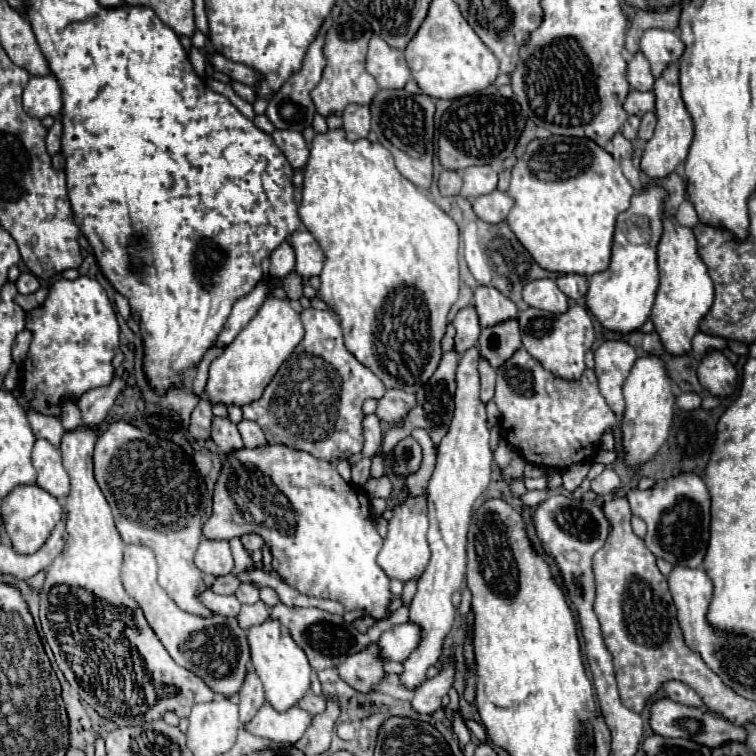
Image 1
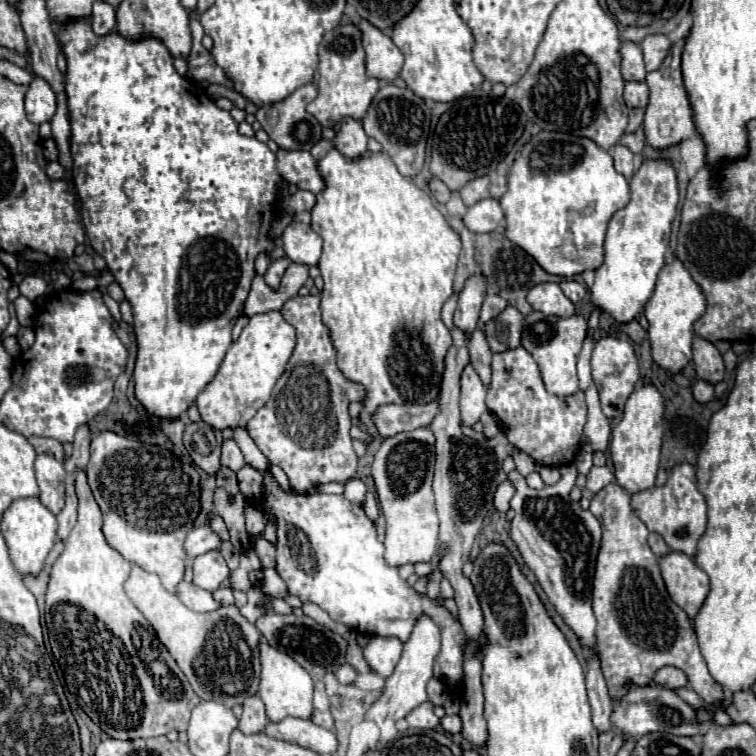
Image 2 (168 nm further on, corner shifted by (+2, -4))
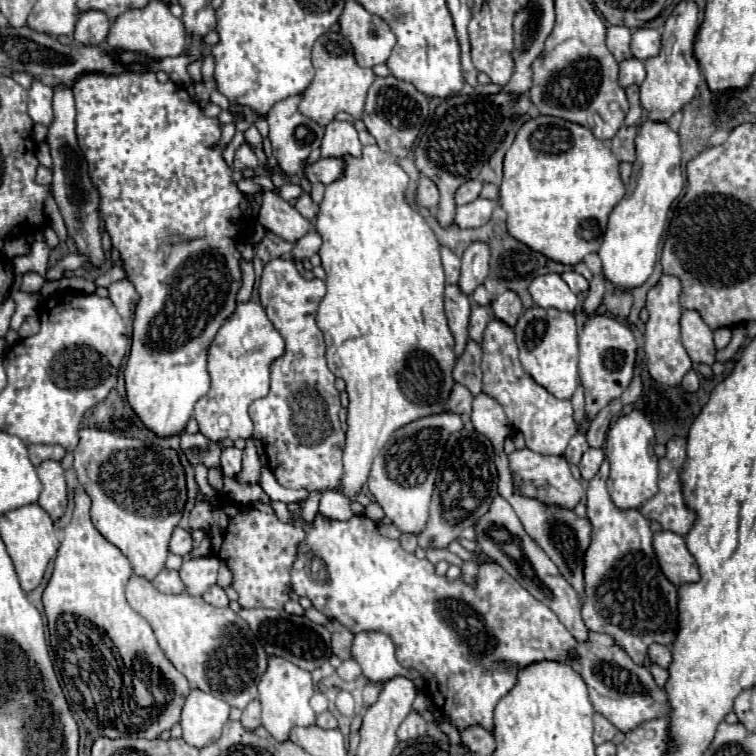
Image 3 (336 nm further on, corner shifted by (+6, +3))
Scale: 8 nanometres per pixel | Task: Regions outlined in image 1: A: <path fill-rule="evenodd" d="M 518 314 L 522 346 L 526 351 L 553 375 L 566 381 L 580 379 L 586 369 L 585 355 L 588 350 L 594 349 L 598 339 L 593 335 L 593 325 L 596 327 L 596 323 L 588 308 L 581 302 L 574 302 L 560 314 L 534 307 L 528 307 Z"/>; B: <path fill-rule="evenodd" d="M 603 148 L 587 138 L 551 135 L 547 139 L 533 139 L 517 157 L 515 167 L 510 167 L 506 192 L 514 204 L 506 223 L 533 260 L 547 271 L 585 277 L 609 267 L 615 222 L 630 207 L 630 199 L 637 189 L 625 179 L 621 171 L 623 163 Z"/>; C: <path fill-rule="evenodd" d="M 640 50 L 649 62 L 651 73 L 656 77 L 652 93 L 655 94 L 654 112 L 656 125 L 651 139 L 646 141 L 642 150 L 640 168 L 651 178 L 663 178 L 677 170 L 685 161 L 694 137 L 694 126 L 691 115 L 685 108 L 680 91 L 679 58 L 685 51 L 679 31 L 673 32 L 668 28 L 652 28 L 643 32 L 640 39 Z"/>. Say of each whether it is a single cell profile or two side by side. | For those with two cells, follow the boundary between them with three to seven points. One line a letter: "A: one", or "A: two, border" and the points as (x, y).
A: one
B: one
C: two, border (677, 62), (672, 62), (656, 78)

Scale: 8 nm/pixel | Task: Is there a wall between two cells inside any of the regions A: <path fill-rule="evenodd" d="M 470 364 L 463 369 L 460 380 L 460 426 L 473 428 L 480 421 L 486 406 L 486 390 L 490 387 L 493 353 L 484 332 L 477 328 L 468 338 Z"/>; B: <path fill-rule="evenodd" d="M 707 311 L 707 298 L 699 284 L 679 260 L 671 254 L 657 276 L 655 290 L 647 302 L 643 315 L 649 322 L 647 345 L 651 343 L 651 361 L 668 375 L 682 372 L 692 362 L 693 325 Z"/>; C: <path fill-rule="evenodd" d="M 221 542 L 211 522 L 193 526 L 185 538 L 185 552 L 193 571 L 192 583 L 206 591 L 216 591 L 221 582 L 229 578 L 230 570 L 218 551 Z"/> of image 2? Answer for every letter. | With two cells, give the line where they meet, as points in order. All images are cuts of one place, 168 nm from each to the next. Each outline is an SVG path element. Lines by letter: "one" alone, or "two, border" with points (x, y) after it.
A: two, border (469, 364), (478, 376), (486, 388)
B: one
C: two, border (217, 550), (205, 551), (190, 561)

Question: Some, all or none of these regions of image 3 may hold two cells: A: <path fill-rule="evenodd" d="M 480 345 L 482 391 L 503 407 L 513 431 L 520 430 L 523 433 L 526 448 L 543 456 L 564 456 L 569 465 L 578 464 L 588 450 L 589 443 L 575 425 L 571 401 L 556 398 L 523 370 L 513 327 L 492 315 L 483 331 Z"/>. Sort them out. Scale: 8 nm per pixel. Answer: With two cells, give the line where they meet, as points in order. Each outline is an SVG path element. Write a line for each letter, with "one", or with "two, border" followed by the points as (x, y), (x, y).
A: two, border (579, 430), (570, 438), (563, 453), (564, 455)

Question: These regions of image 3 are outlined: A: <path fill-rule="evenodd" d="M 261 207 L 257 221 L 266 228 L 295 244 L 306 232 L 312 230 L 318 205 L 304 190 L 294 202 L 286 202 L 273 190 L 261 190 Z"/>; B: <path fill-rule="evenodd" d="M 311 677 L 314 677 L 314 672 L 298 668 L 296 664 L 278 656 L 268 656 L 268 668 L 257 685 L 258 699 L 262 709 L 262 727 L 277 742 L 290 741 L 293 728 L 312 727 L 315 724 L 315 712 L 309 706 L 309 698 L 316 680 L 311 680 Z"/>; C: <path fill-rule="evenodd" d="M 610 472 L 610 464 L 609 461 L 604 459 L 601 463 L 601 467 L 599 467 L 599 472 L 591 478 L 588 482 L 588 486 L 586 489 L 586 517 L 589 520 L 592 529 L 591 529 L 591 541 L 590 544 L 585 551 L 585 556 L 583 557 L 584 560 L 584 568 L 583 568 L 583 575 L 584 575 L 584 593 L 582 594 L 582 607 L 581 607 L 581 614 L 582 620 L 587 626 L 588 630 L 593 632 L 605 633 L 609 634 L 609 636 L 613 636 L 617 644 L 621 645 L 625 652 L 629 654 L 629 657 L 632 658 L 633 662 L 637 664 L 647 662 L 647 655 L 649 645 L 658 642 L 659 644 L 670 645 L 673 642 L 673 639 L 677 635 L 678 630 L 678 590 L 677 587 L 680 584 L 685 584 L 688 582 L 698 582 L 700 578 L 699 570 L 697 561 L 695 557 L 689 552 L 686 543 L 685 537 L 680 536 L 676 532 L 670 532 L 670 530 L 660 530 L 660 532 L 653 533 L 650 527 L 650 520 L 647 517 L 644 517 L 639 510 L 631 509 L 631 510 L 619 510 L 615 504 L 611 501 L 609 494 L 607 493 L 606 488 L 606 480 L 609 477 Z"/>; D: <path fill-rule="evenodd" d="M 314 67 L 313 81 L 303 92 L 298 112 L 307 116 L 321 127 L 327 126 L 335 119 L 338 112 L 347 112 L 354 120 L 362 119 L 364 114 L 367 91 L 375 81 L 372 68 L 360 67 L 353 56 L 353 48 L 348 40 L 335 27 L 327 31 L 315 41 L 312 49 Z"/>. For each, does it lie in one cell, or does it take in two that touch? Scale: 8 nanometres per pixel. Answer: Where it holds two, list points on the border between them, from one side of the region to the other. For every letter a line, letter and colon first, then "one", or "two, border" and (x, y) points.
A: two, border (293, 202), (293, 206), (313, 223)
B: one
C: two, border (654, 533), (651, 543), (658, 566), (662, 573), (676, 587)
D: one

